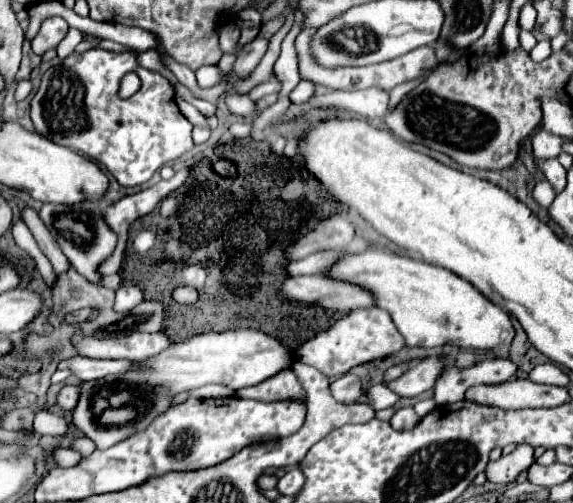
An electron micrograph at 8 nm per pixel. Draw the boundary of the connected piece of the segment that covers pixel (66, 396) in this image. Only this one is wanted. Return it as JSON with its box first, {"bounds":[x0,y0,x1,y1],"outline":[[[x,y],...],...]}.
{"bounds":[57,386,79,410],"outline":[[[65,386],[57,396],[57,402],[63,410],[73,410],[77,400],[79,400],[79,386]]]}

